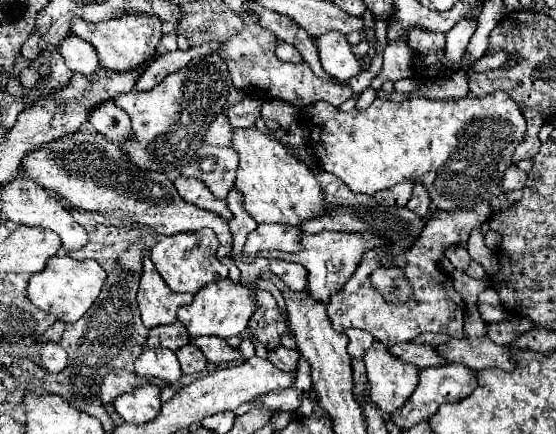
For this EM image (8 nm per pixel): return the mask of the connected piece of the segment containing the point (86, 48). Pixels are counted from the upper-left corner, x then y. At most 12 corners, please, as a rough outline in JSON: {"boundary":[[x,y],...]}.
{"boundary":[[76,35],[60,43],[70,71],[92,75],[100,69],[96,49]]}

